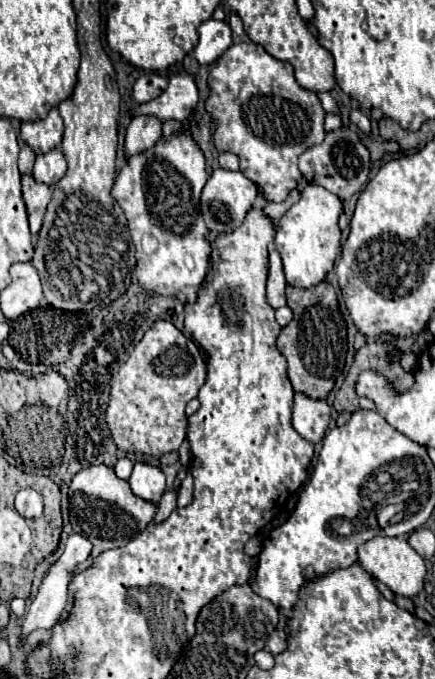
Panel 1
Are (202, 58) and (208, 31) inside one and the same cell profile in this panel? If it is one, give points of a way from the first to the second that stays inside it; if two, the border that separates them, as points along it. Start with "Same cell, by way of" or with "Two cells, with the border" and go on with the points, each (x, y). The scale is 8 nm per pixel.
Same cell, by way of (204, 45)

